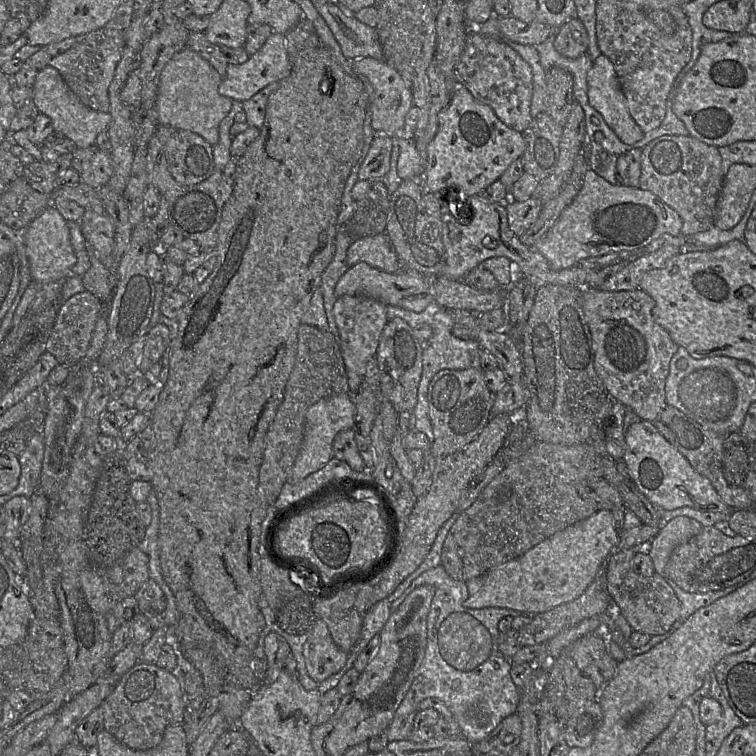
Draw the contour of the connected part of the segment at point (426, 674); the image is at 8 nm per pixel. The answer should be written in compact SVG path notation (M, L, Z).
M442 565L431 568L414 579L401 596L391 603L391 613L400 606L409 593L421 585L431 585L435 588L435 594L427 615L427 643L425 653L415 678L387 727L388 740L408 739L413 729L414 718L420 711L420 702L426 698L434 697L443 701L449 708L454 719L459 724L462 736L471 744L476 744L484 739L505 717L516 713L520 700L520 689L515 685L510 675L511 662L503 656L498 648L500 633L498 623L501 618L508 615L515 617L527 614L532 619L535 614L500 607L480 609L464 607L463 602L469 596L466 582L451 578Z

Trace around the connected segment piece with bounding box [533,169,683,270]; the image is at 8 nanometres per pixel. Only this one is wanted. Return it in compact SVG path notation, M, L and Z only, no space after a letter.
M589 169L576 197L533 248L544 256L551 269L562 270L584 259L639 250L665 234L681 235L682 225L678 213L652 192L612 185Z

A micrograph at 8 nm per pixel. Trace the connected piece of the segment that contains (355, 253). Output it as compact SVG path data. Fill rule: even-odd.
M385 233L364 237L351 244L346 254L347 266L360 262L389 274L398 273L405 267Z

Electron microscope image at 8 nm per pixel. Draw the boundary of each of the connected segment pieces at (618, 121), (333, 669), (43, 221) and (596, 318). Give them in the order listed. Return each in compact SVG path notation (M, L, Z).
M601 54L593 62L587 85L589 104L602 115L617 137L627 145L640 141L644 133L628 112L627 99L609 58Z
M320 618L303 645L303 656L308 675L318 683L340 672L349 659L348 652L335 644L326 623Z
M50 205L30 223L25 235L25 247L33 280L39 282L63 281L71 275L71 269L77 258L71 244L67 221L53 205Z
M582 288L582 308L594 344L595 371L613 399L631 409L641 420L648 421L657 419L667 406L665 382L670 360L678 349L667 331L654 321L654 306L652 297L641 289L611 292Z

